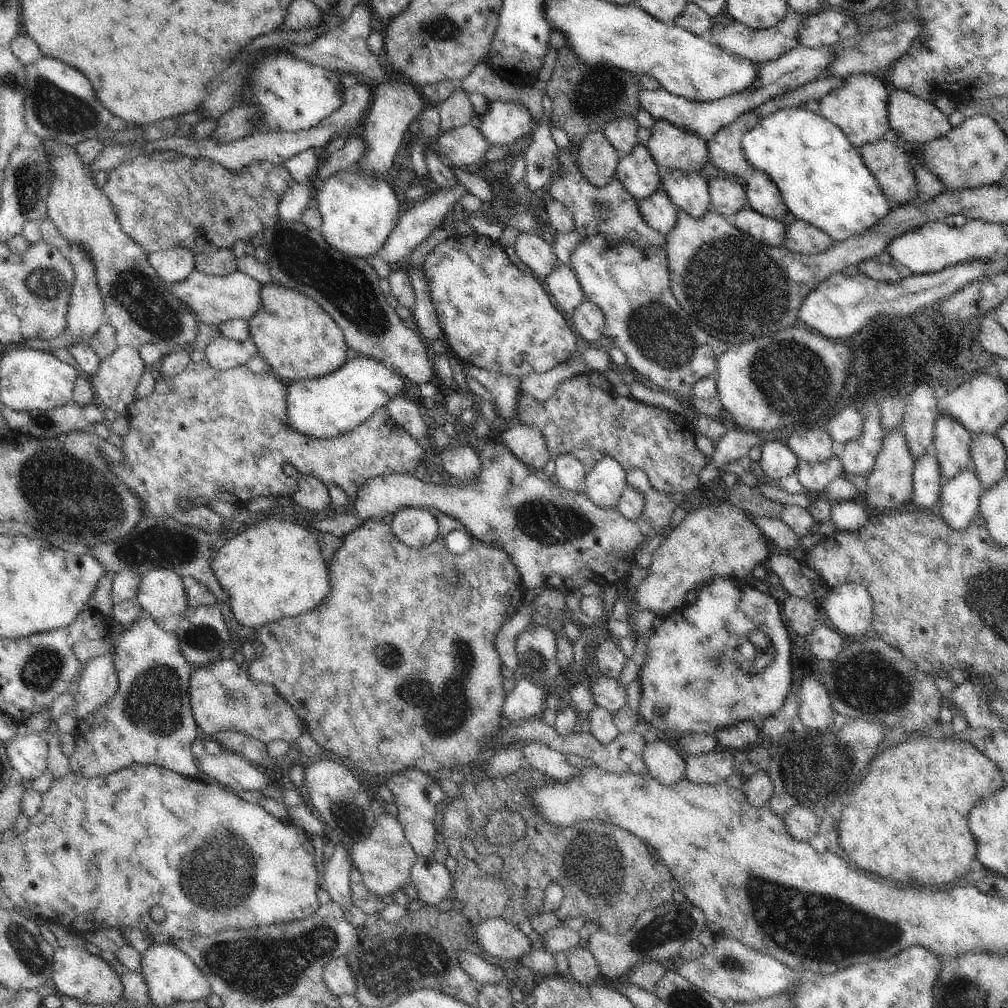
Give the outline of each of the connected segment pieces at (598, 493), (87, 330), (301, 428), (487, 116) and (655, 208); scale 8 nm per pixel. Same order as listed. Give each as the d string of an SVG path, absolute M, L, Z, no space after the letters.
M602 457L585 476L587 497L602 508L615 507L626 482L625 468L612 457Z
M80 245L69 246L66 254L75 272L72 294L67 312L67 330L56 338L50 338L50 340L40 340L40 338L34 338L34 340L32 340L28 338L28 340L20 346L22 348L26 346L29 349L48 353L53 348L68 346L68 344L73 341L74 337L80 337L86 341L92 333L95 333L100 328L105 318L105 306L97 283L97 268L93 258L89 257L89 254Z
M360 354L330 374L288 383L287 389L287 423L298 433L319 439L354 430L376 411L387 407L390 401L406 395L406 384L396 371Z
M516 101L488 103L488 109L480 119L479 129L488 146L512 146L518 138L535 129L531 110Z
M662 186L644 200L637 200L637 203L642 218L650 228L663 235L667 235L674 228L680 209L670 200Z

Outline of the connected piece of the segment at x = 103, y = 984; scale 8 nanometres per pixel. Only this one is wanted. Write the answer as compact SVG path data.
M82 945L59 947L53 954L51 983L58 994L93 1005L116 1005L123 998L122 977L100 955L93 955Z

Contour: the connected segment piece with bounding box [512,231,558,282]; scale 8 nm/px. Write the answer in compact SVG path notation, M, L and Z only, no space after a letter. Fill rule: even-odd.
M538 232L519 233L512 246L520 260L529 266L531 272L542 282L555 267L555 262L558 261L553 245L549 244L548 240Z

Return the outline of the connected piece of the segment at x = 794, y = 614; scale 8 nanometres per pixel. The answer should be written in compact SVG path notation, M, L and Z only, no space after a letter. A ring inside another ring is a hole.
M790 595L781 606L781 617L794 632L810 634L820 625L816 618L818 607L819 604L811 599Z

